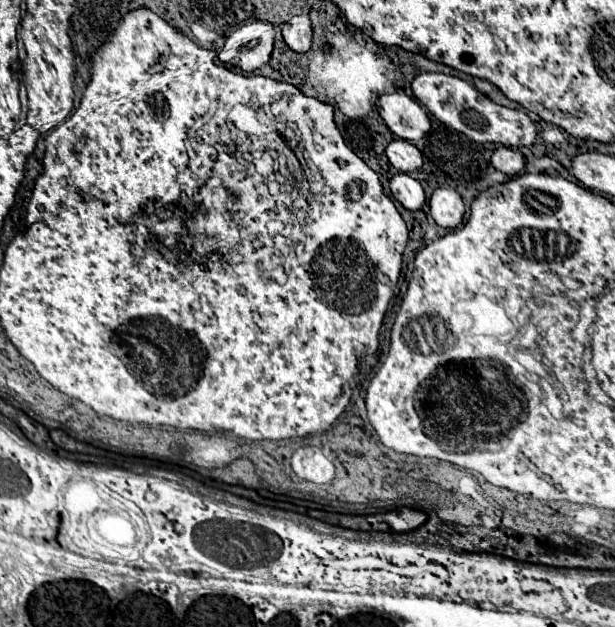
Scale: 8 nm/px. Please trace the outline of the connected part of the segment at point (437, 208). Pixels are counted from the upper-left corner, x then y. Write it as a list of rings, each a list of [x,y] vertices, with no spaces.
[[[438,187],[430,197],[430,215],[436,225],[444,229],[456,229],[464,219],[464,201],[454,189]]]

